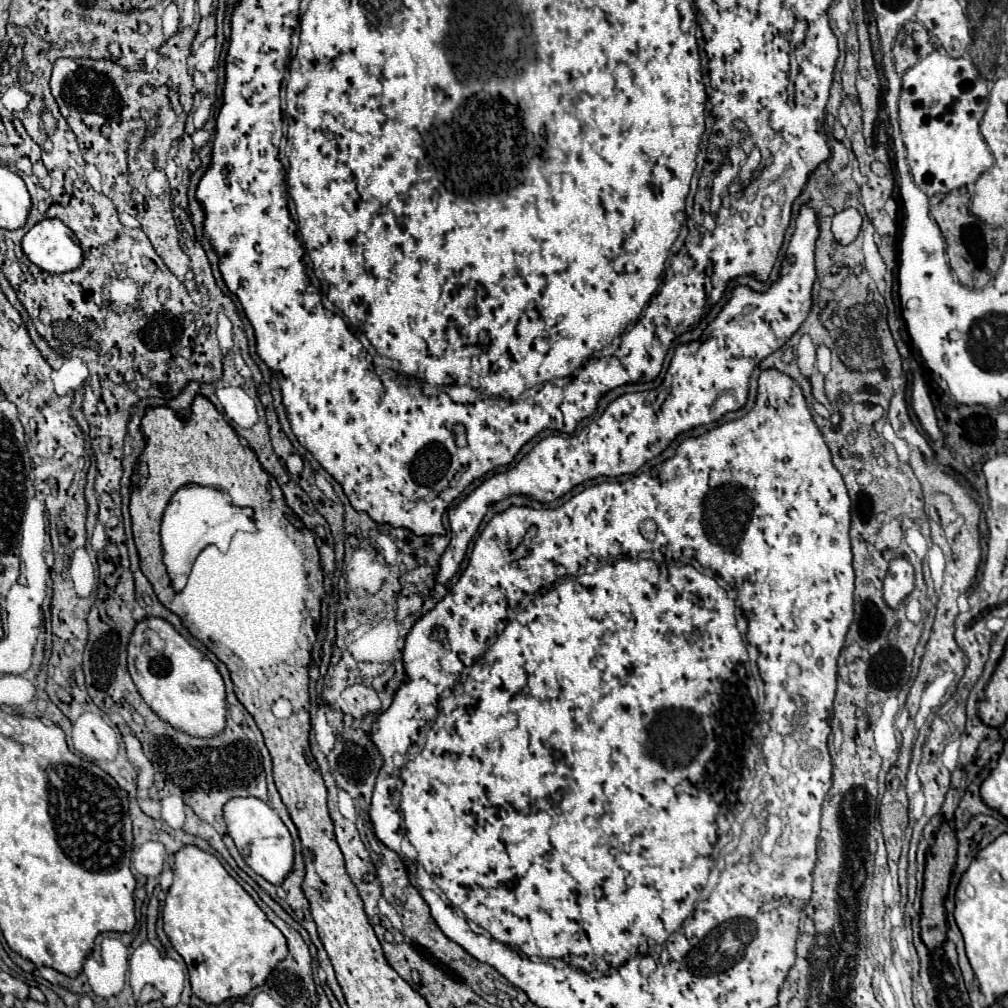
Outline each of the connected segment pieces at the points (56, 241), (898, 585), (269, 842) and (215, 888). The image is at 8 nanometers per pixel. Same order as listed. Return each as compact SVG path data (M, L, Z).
M60 219L38 221L22 239L24 255L48 273L66 273L82 265L84 253Z
M898 557L890 561L888 575L884 579L884 601L888 607L898 609L902 601L912 593L914 589L914 569L908 563L906 557Z
M236 797L224 805L224 821L228 835L232 837L244 861L266 881L270 881L272 885L280 885L292 869L294 845L286 825L276 815L276 811L256 797Z
M184 845L174 853L174 883L166 893L162 907L164 933L188 967L192 991L206 1003L220 1003L232 997L244 997L252 987L264 985L270 971L288 955L284 935L272 925L254 899L228 875L222 863L196 845Z

